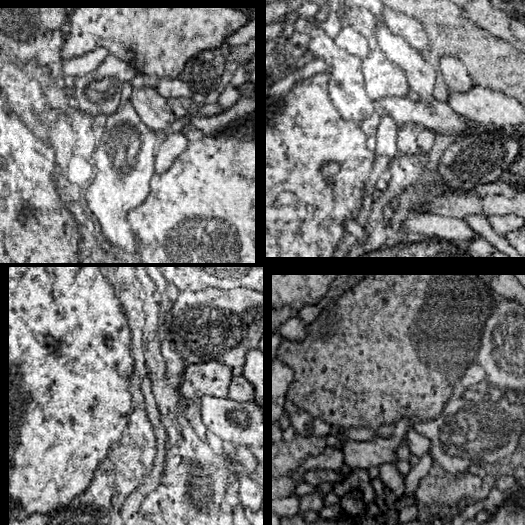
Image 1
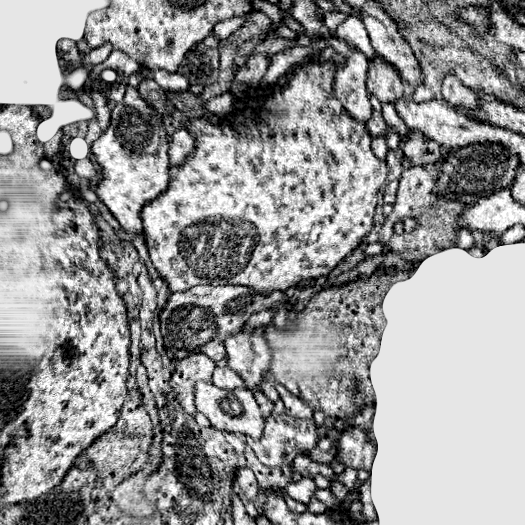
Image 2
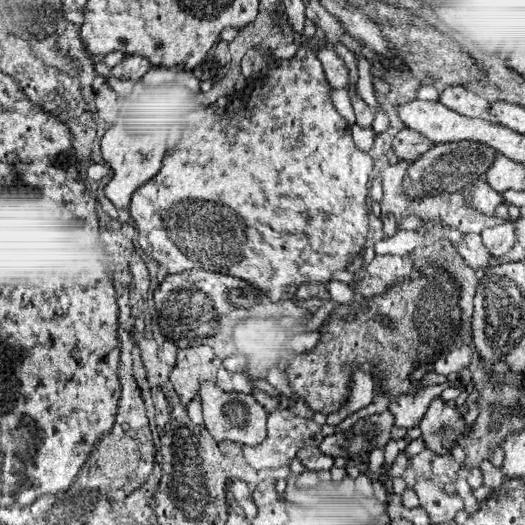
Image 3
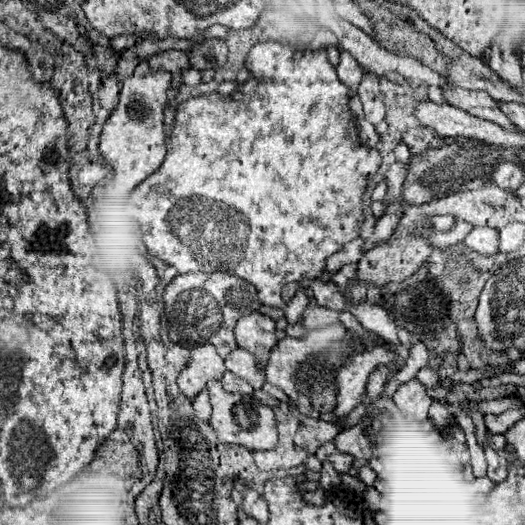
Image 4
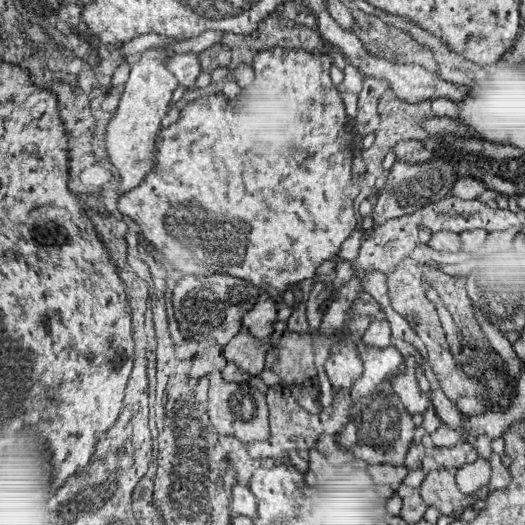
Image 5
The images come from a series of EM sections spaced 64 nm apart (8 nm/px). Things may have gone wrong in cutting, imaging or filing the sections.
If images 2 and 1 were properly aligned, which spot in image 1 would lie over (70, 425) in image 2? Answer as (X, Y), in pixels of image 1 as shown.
(82, 428)

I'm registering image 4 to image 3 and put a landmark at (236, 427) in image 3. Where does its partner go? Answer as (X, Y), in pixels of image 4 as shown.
(241, 430)

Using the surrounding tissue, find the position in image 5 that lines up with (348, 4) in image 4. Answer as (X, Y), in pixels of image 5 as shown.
(352, 16)

